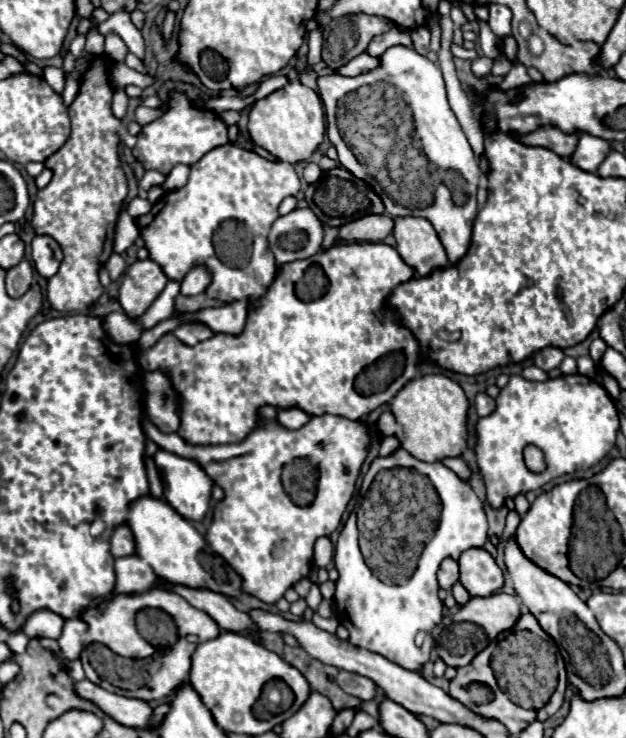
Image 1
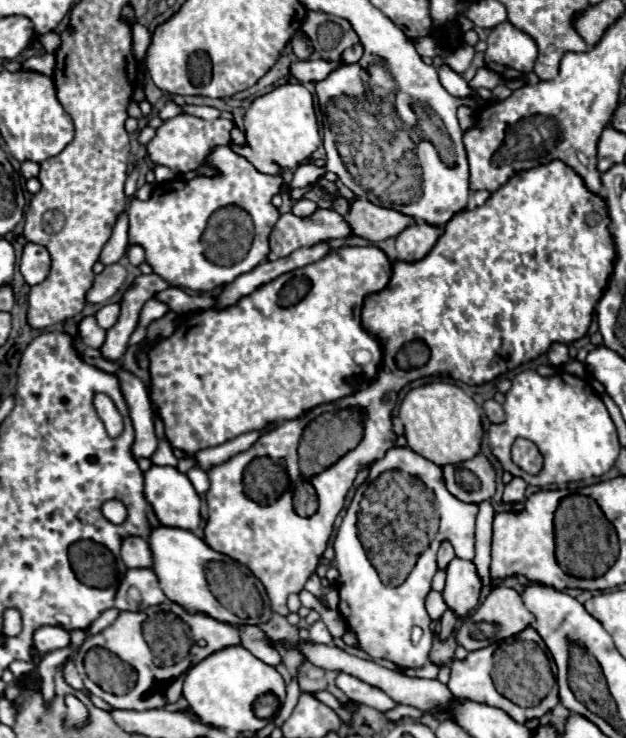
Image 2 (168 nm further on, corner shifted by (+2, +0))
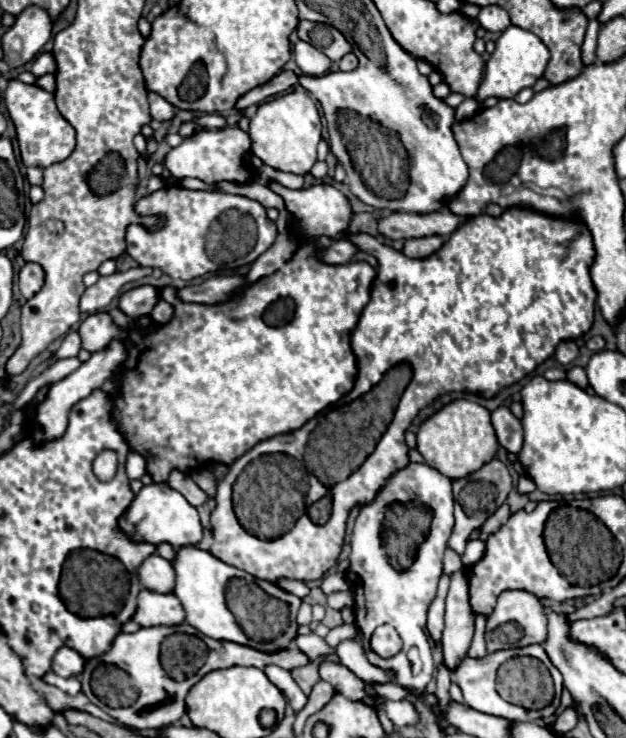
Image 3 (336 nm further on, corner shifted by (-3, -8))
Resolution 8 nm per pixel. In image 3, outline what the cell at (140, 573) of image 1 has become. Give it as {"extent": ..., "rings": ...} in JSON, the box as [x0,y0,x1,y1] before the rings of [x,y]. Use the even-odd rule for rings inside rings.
{"extent":[133,588,183,626],"rings":[[[141,588],[137,596],[137,608],[133,614],[133,620],[141,626],[159,626],[159,624],[181,624],[183,622],[183,608],[179,608],[179,600],[171,594],[159,594],[147,588]]]}

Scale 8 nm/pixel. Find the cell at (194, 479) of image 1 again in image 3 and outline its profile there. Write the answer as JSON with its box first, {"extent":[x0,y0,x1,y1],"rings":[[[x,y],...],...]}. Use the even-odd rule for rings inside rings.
{"extent":[119,482,203,548],"rings":[[[153,482],[149,486],[143,486],[137,492],[137,498],[133,500],[131,508],[127,510],[127,516],[119,518],[119,526],[135,540],[147,540],[151,544],[169,542],[173,548],[179,548],[183,544],[195,546],[203,536],[203,526],[201,526],[197,508],[191,506],[185,500],[185,496],[173,490],[167,482],[161,482],[161,484]]]}

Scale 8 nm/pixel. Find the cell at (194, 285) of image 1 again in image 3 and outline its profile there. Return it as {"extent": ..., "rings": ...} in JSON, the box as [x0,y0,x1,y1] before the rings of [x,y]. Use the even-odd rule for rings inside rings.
{"extent":[119,286,159,318],"rings":[[[139,286],[125,292],[119,298],[119,308],[131,318],[139,318],[143,314],[151,314],[157,302],[159,302],[159,292],[155,286]]]}

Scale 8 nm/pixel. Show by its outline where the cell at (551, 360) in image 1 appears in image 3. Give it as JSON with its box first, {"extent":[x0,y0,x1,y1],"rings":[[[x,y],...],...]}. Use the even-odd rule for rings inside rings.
{"extent":[555,340,579,366],"rings":[[[571,340],[559,344],[557,350],[555,350],[555,358],[557,358],[557,362],[563,364],[563,366],[569,366],[569,364],[577,358],[577,354],[579,354],[579,348],[577,348],[577,344],[571,342]]]}

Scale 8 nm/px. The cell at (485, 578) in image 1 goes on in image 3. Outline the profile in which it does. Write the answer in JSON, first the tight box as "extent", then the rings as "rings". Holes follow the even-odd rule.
{"extent":[443,570,475,668],"rings":[[[463,570],[451,574],[451,586],[445,606],[445,630],[443,630],[443,662],[455,668],[467,654],[475,630],[475,612],[469,604],[469,580]]]}

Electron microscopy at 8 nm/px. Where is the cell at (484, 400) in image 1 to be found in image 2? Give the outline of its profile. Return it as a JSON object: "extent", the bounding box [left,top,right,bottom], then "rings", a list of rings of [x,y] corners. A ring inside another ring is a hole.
{"extent":[484,400,504,424],"rings":[[[488,400],[484,404],[484,412],[486,412],[486,416],[488,416],[488,420],[492,424],[500,424],[504,420],[504,410],[502,410],[502,406],[496,400]]]}

